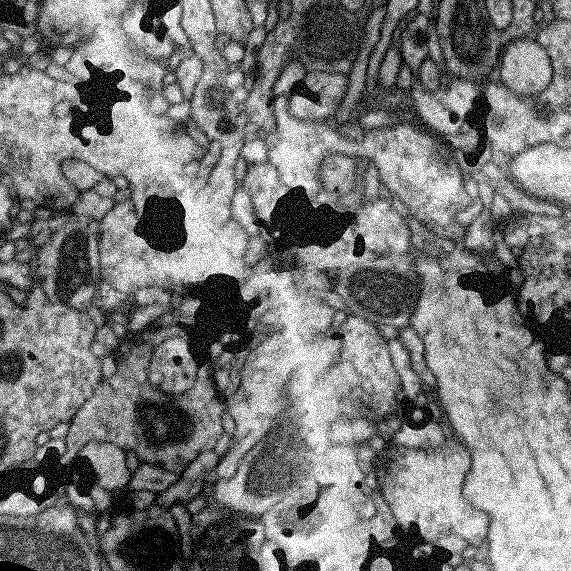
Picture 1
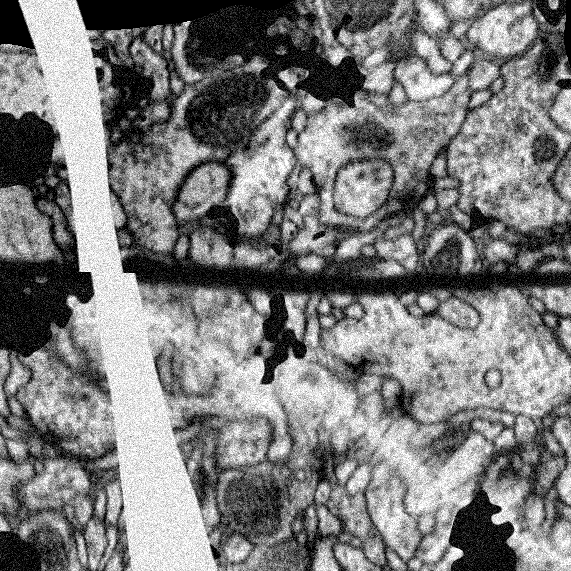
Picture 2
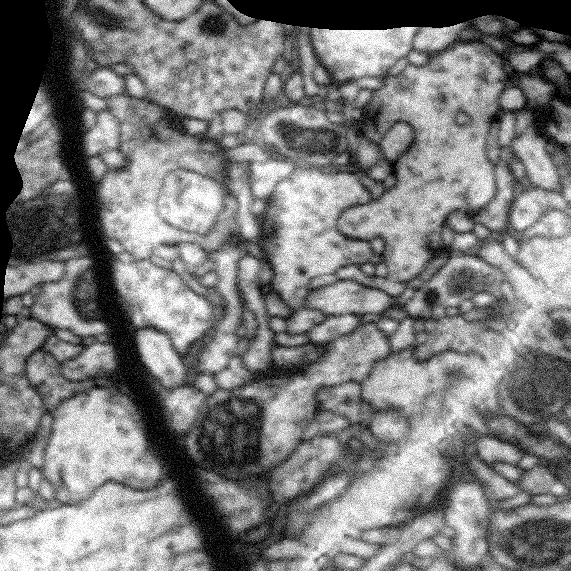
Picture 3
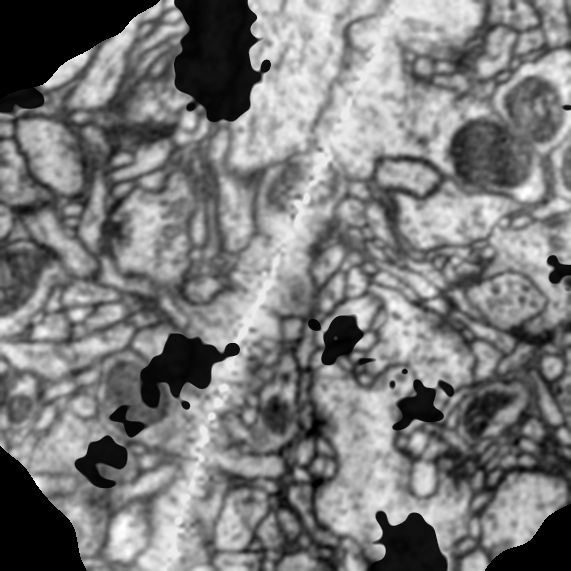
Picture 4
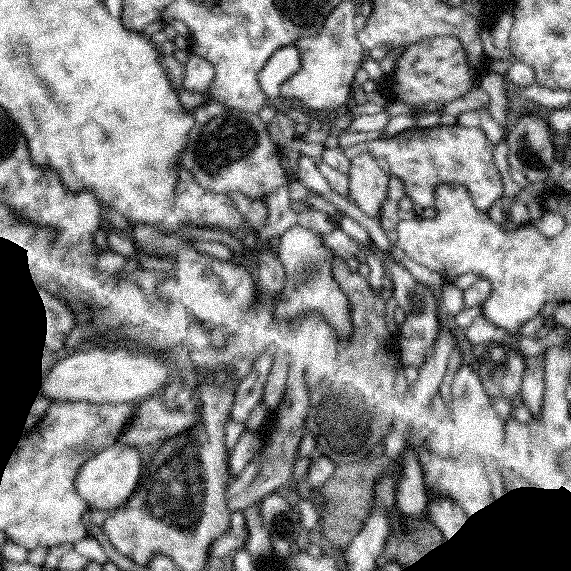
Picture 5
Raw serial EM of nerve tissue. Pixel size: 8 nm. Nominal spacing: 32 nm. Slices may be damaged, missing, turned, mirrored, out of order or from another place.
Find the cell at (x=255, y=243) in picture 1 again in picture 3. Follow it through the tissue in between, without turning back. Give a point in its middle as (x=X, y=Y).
(x=284, y=339)

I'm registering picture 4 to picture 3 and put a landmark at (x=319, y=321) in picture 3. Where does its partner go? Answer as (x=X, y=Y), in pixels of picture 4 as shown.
(x=346, y=292)

